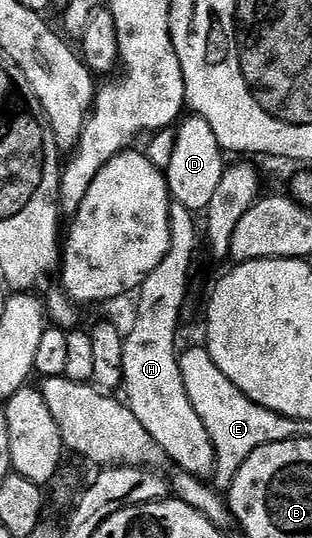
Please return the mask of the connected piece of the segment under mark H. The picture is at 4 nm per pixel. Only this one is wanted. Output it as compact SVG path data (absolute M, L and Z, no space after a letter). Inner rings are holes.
M173 201L169 208L169 250L160 264L148 274L136 294L138 306L136 316L129 330L125 333L123 344L123 380L122 394L124 401L136 420L140 421L144 430L148 432L156 444L174 462L177 469L181 469L196 475L200 479L207 479L214 473L215 446L212 444L208 430L203 421L192 407L192 402L185 391L183 378L180 376L178 364L178 326L180 316L188 294L188 282L190 280L190 268L194 260L194 254L200 242L200 234L196 232L193 211L184 208L179 202Z

